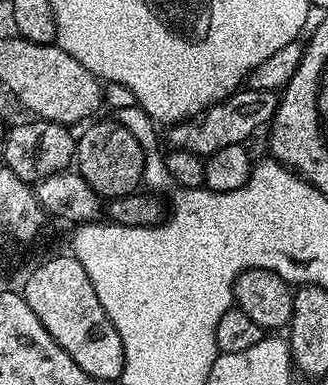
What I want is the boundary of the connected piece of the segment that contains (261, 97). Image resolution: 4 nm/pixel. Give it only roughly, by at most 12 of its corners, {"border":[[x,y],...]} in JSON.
{"border":[[242,88],[170,126],[172,148],[202,157],[273,120],[274,90]]}

